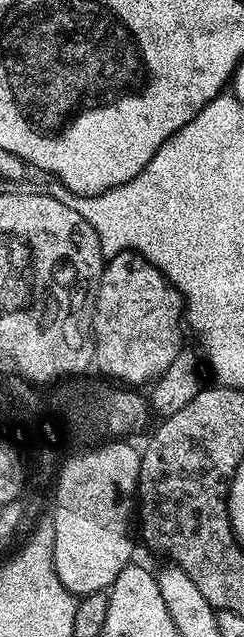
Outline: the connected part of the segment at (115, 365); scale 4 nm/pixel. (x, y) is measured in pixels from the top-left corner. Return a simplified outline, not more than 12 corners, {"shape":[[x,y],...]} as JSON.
{"shape":[[132,249],[96,288],[95,368],[124,387],[182,351],[184,296]]}

